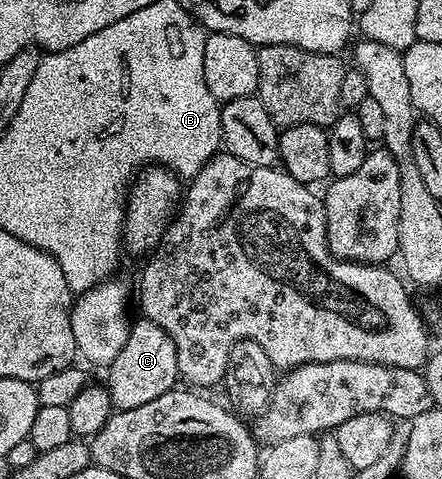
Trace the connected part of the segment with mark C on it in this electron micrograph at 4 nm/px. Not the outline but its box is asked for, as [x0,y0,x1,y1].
[105,318,179,411]

